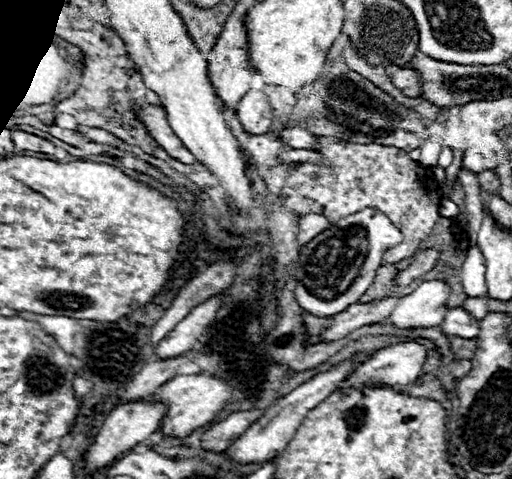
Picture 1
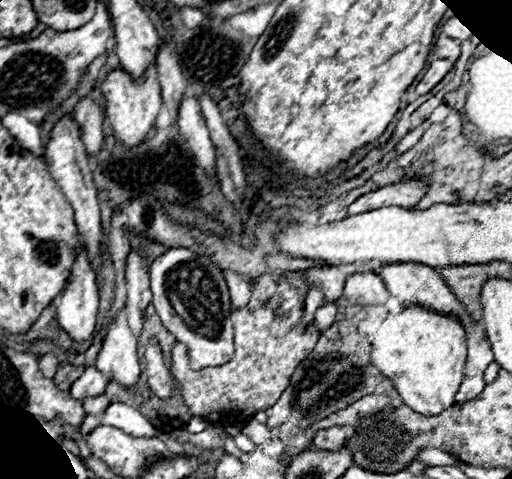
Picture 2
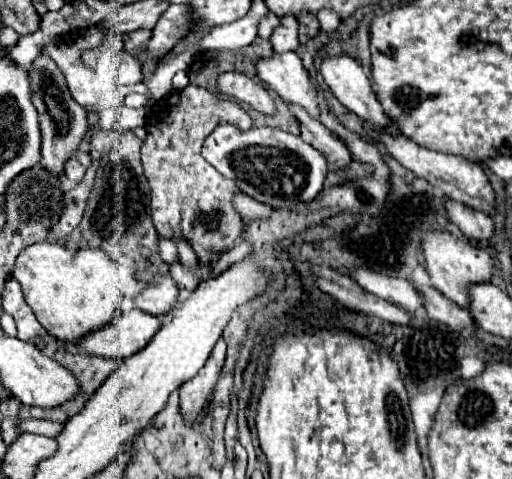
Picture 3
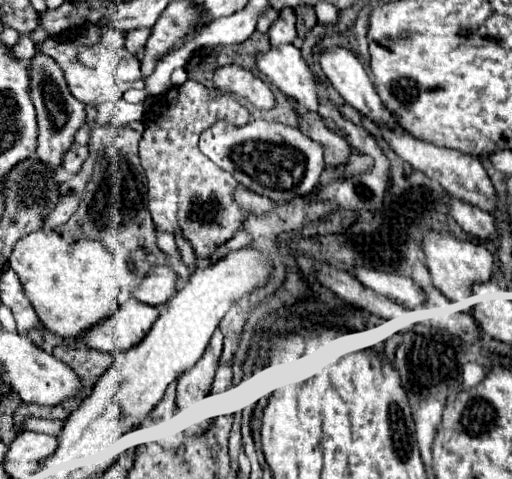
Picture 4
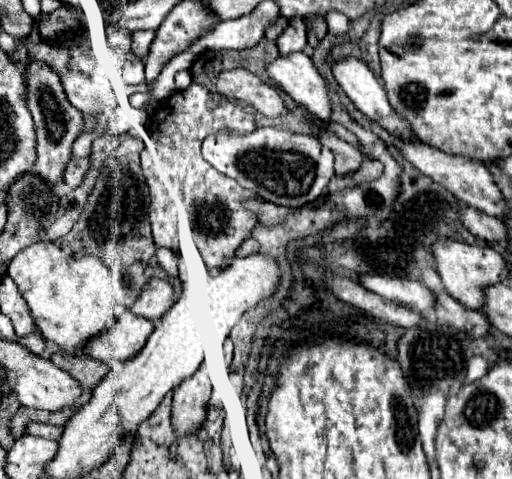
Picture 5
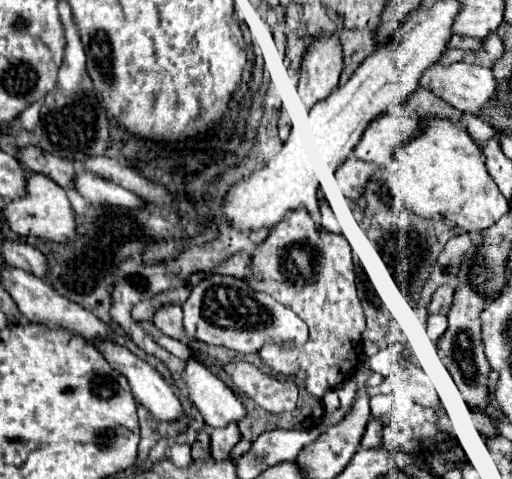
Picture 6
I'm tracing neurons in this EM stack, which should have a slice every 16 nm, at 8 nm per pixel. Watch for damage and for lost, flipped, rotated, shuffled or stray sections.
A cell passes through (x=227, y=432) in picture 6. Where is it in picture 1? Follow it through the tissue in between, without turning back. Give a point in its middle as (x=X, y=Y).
(x=455, y=321)

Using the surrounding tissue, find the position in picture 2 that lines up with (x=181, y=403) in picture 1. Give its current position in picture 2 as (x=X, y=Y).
(x=134, y=99)

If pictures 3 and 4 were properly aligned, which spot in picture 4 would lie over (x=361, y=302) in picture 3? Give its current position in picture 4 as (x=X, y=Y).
(x=359, y=297)

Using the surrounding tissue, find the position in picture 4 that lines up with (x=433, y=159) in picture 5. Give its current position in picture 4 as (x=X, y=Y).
(x=427, y=153)

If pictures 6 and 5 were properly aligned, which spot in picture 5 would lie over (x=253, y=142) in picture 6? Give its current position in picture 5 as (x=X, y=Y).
(x=256, y=338)

